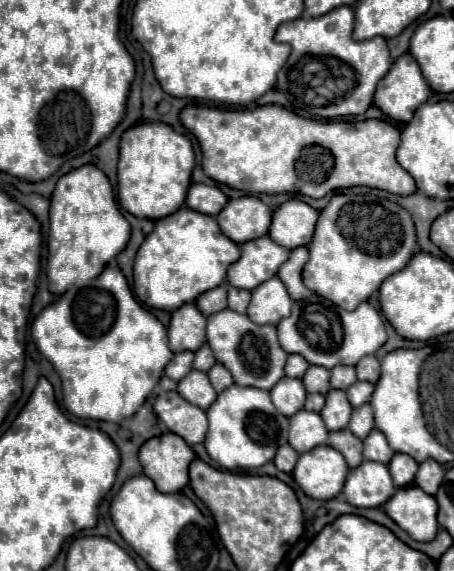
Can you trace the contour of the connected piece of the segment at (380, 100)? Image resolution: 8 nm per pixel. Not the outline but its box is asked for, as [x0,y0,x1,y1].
[373,52,431,122]

